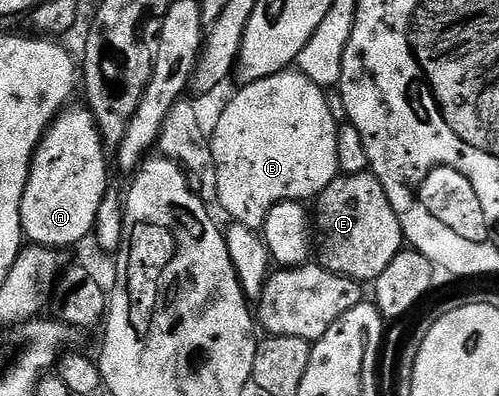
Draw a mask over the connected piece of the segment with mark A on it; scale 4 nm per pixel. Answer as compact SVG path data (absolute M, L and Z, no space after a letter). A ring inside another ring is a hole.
M74 108L63 109L43 133L42 142L34 152L20 207L25 240L55 251L78 245L93 234L96 211L100 211L100 199L104 199L108 188L108 154L102 146L98 124L89 108Z

